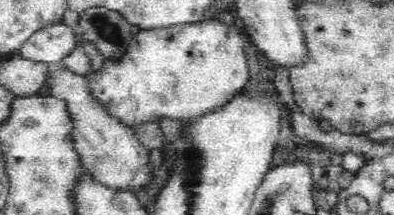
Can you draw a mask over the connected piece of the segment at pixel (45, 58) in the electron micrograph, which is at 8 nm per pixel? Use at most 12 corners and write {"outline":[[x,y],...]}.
{"outline":[[64,23],[36,29],[22,43],[25,59],[60,64],[77,45]]}

